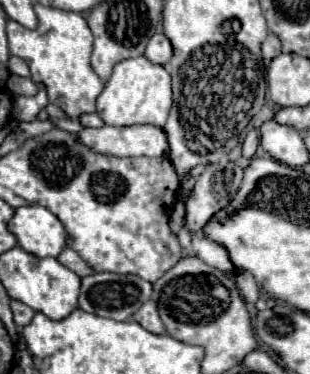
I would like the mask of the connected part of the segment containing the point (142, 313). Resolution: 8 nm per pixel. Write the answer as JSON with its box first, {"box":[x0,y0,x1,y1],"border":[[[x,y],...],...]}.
{"box":[133,301,165,333],"border":[[[155,301],[143,303],[143,307],[133,315],[133,319],[135,319],[141,327],[145,327],[147,331],[151,331],[151,333],[165,333],[165,327],[163,327],[163,323],[161,323],[161,319],[159,319]]]}

